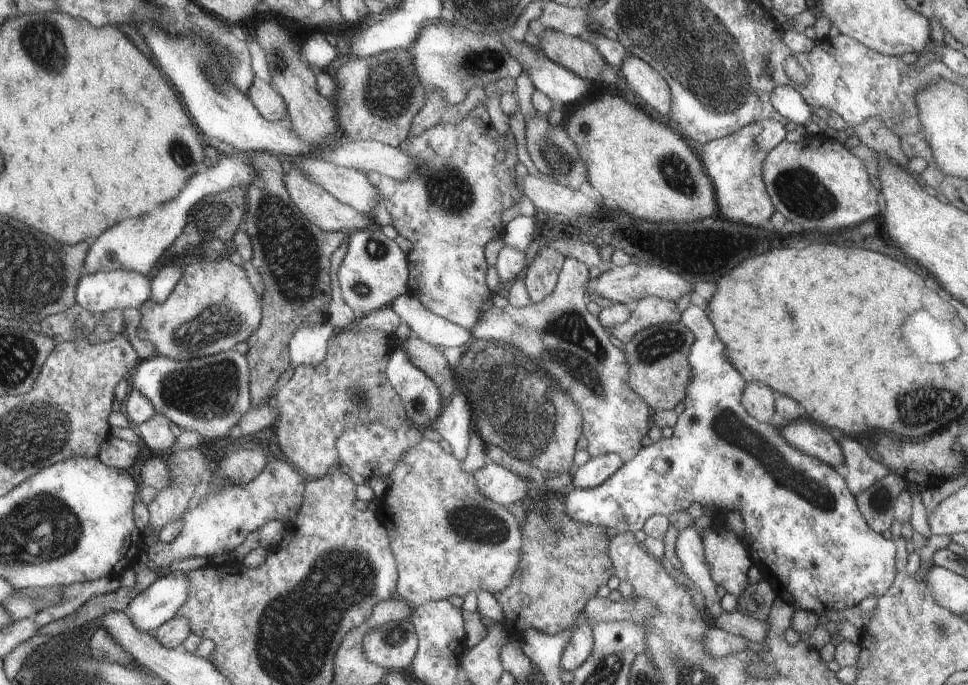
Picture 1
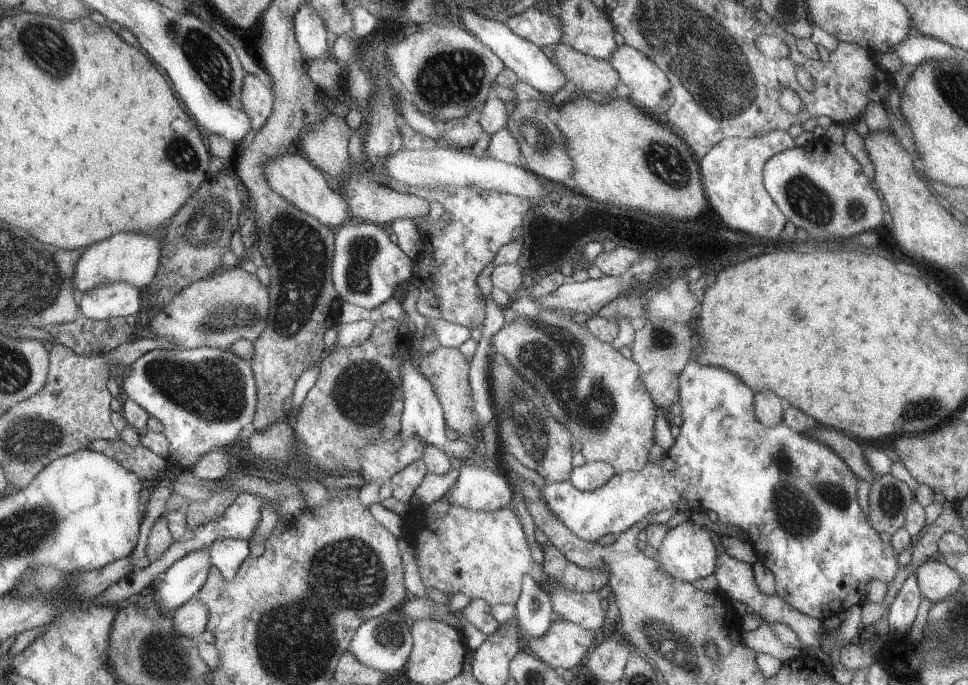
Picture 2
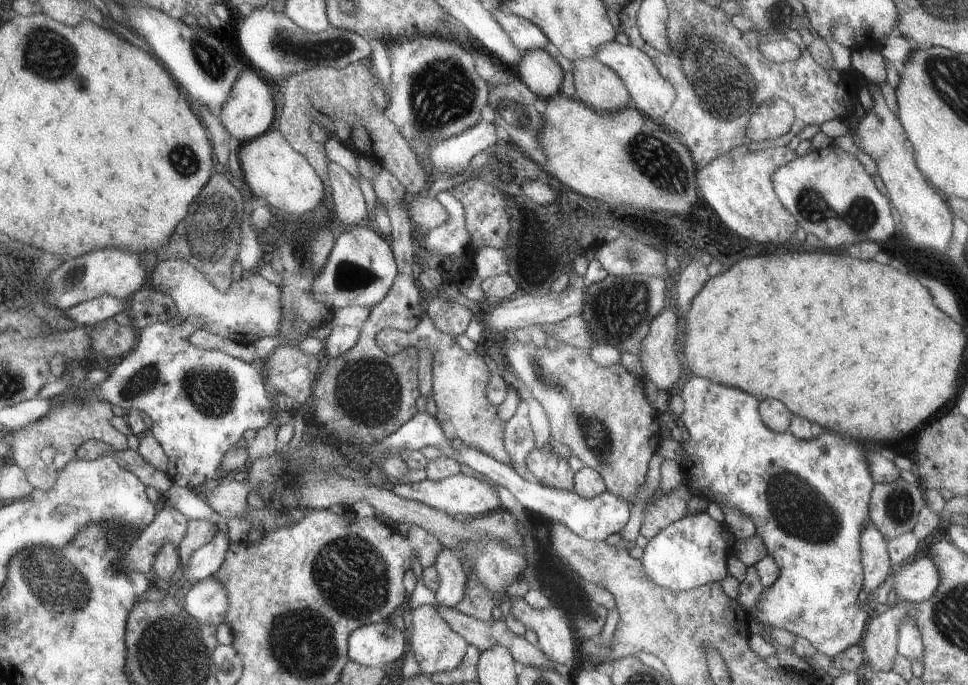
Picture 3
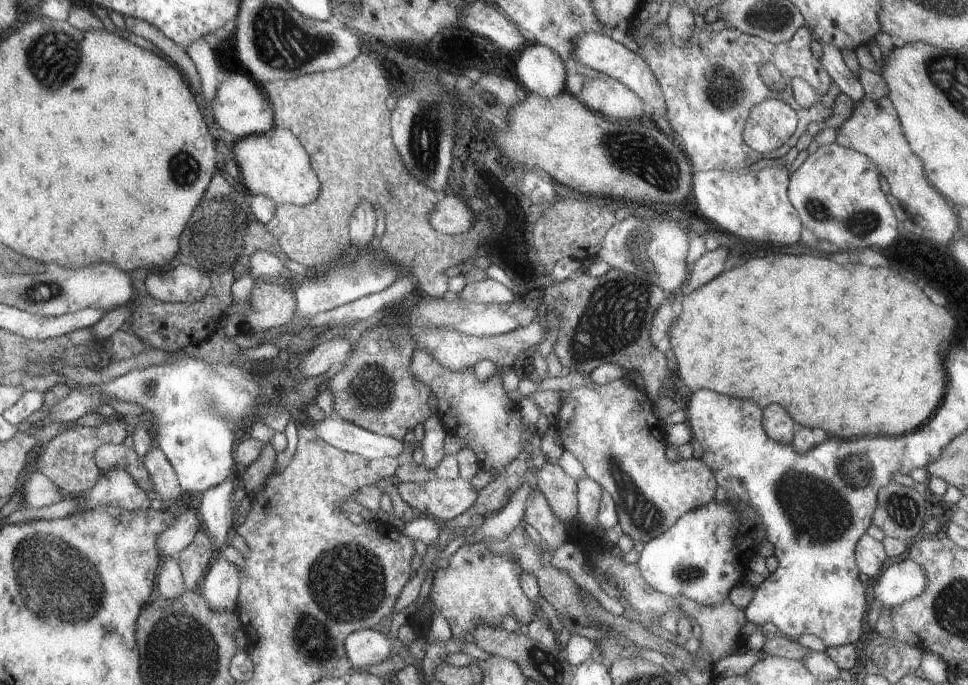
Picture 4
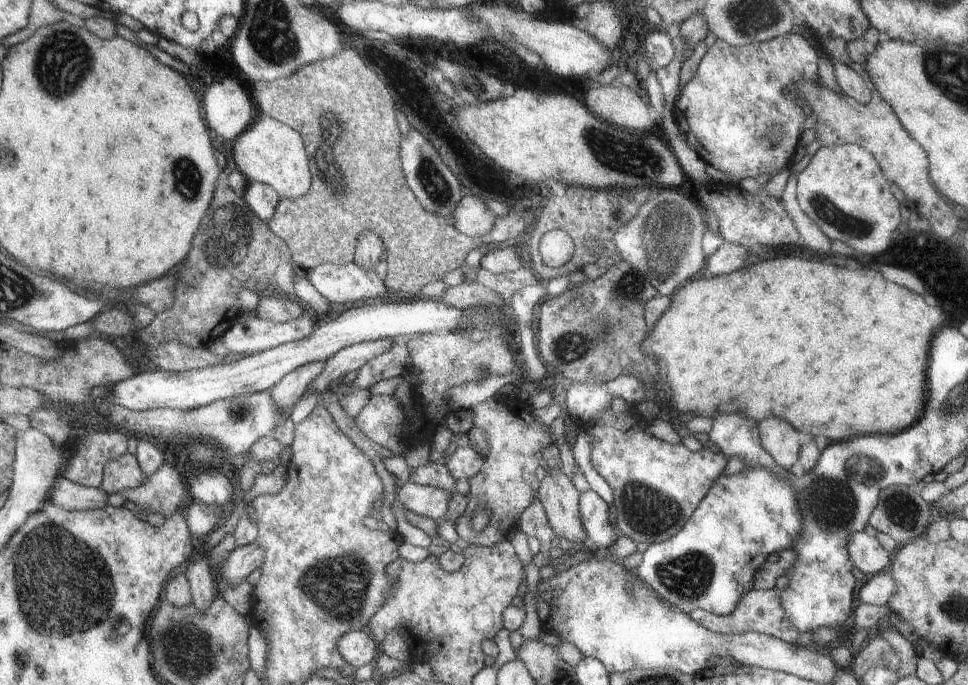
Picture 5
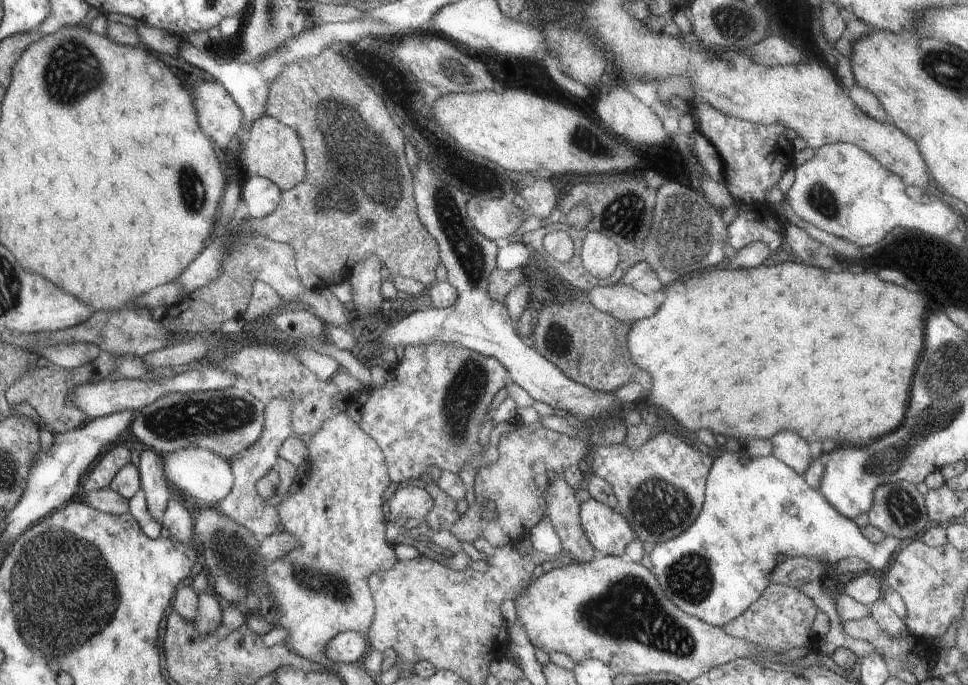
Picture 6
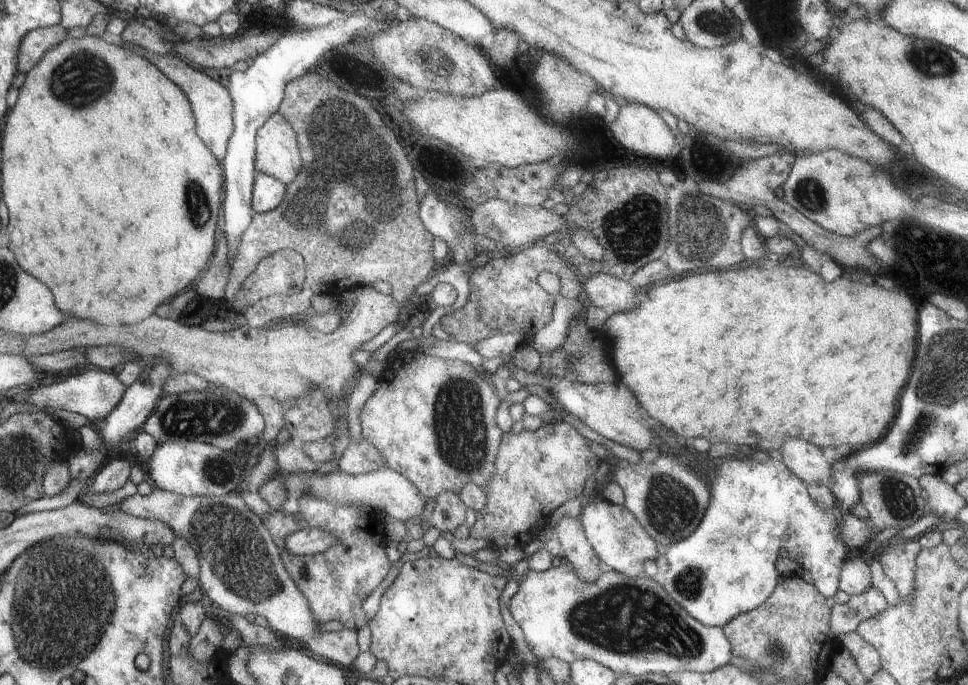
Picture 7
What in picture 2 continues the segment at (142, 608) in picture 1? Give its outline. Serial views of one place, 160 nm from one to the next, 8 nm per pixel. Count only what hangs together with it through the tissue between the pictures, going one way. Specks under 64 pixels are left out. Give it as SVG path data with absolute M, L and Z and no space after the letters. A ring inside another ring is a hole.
M203 548L177 560L161 575L162 584L158 586L156 601L162 613L173 612L197 596L209 577L211 556L209 548Z

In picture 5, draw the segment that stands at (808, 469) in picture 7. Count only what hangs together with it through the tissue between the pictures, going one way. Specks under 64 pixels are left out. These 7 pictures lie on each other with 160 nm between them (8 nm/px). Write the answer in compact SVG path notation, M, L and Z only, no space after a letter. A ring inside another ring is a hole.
M768 417L758 423L759 437L764 450L782 468L791 469L799 457L801 449L800 431L792 428L785 420Z

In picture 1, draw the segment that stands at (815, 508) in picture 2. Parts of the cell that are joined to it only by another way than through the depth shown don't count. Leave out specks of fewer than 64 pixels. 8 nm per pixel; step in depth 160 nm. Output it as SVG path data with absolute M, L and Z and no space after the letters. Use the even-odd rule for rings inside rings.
M690 303L688 308L681 314L681 323L686 325L686 328L693 332L695 336L695 341L692 343L688 353L688 362L693 375L685 388L686 398L683 400L685 408L682 414L677 415L676 424L673 426L673 435L670 438L663 438L650 446L642 447L632 460L626 461L606 482L599 484L597 487L589 489L571 487L565 490L563 495L565 496L566 514L576 522L585 525L612 528L612 530L616 530L619 533L636 533L643 528L646 520L652 515L658 513L668 516L669 513L686 511L693 502L698 502L703 507L724 509L728 512L732 510L732 512L740 512L744 522L745 535L741 538L741 541L748 549L753 566L756 566L762 572L763 578L773 586L777 596L781 597L784 602L791 604L794 608L801 608L802 610L815 613L826 612L826 610L842 612L847 608L856 606L866 597L872 595L881 597L883 594L886 594L893 585L895 576L898 573L896 568L896 541L884 538L882 534L877 533L868 526L864 515L860 512L855 496L848 488L845 478L835 471L831 464L799 451L799 448L793 447L786 439L783 439L778 428L769 423L761 423L748 414L748 411L742 404L743 392L747 382L727 359L724 343L718 338L707 312L702 307Z

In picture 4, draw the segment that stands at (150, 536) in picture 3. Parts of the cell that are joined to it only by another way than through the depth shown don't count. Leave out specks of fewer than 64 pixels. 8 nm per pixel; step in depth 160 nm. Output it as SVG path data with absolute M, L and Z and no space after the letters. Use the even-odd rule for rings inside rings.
M179 506L175 510L174 524L158 536L158 548L162 556L178 558L188 548L200 528L200 514L194 508Z

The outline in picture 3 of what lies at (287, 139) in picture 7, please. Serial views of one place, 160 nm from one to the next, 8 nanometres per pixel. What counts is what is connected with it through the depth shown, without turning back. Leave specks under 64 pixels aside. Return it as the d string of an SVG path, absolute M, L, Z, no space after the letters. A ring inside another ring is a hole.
M274 128L250 142L246 141L238 148L238 158L242 180L257 202L272 204L276 210L287 211L291 216L302 216L319 207L326 198L325 183L310 166L309 160Z

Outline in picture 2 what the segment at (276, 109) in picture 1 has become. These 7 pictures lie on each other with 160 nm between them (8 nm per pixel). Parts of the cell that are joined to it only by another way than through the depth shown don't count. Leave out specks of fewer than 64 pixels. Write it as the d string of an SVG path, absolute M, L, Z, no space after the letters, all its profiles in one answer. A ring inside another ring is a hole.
M245 73L241 88L241 103L243 111L250 117L251 128L259 131L266 124L273 114L275 99L273 91L256 75Z

